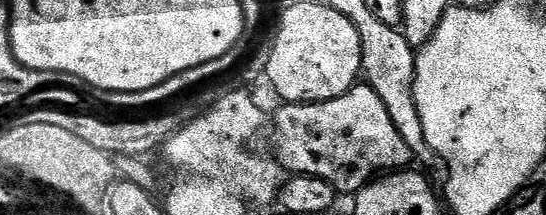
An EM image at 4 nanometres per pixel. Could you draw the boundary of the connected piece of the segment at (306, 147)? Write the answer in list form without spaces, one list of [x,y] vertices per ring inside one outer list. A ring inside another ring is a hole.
[[[367,82],[357,83],[346,94],[326,102],[317,104],[284,102],[279,106],[281,108],[277,110],[276,117],[273,120],[271,117],[270,132],[272,128],[272,144],[276,147],[274,155],[277,162],[284,167],[285,173],[322,178],[331,188],[336,189],[337,193],[355,194],[377,174],[404,170],[411,165],[408,163],[413,163],[414,157],[409,146],[391,121],[386,106]]]

